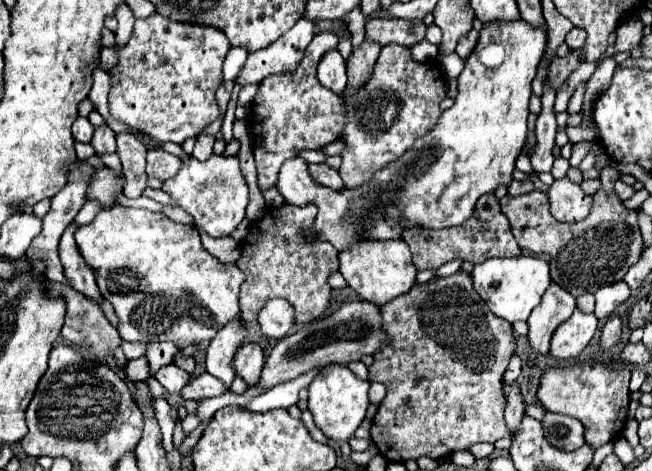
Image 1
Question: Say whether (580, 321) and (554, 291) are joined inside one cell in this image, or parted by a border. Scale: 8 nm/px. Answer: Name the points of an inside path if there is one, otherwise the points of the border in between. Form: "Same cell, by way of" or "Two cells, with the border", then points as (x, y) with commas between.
Two cells, with the border (549, 353), (551, 339), (556, 328), (562, 322), (568, 320), (574, 313), (575, 307), (577, 307)

